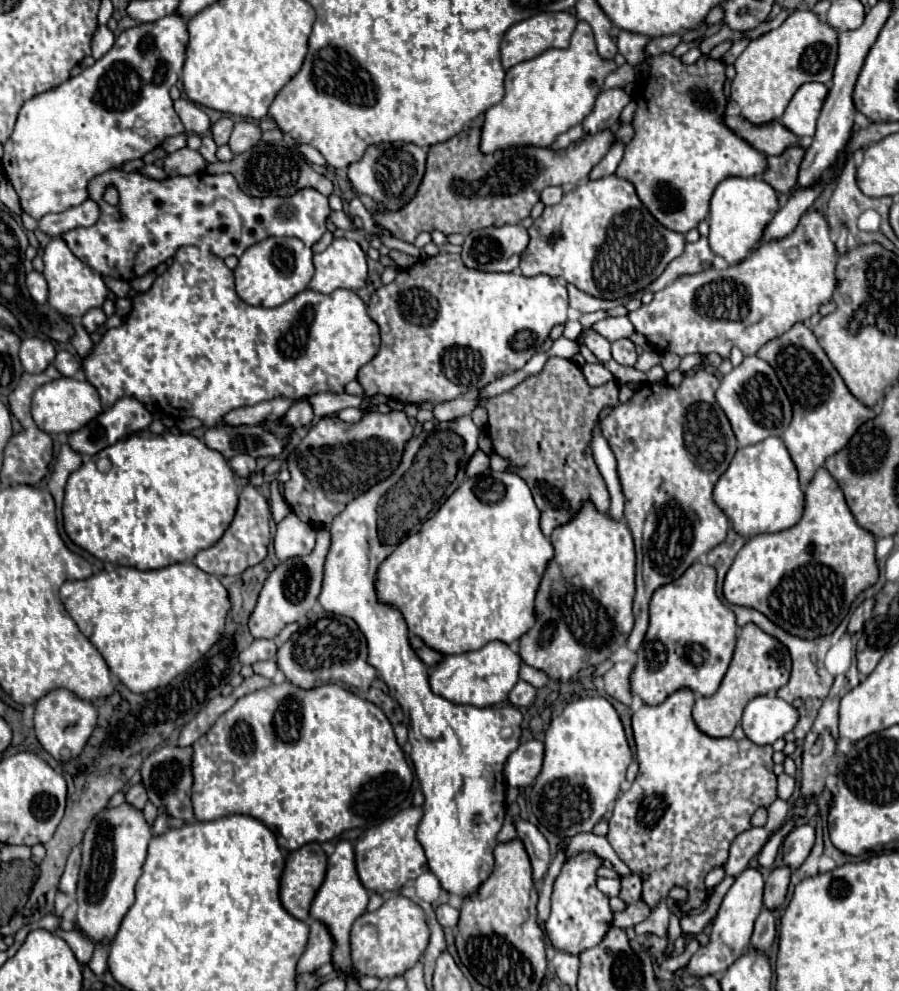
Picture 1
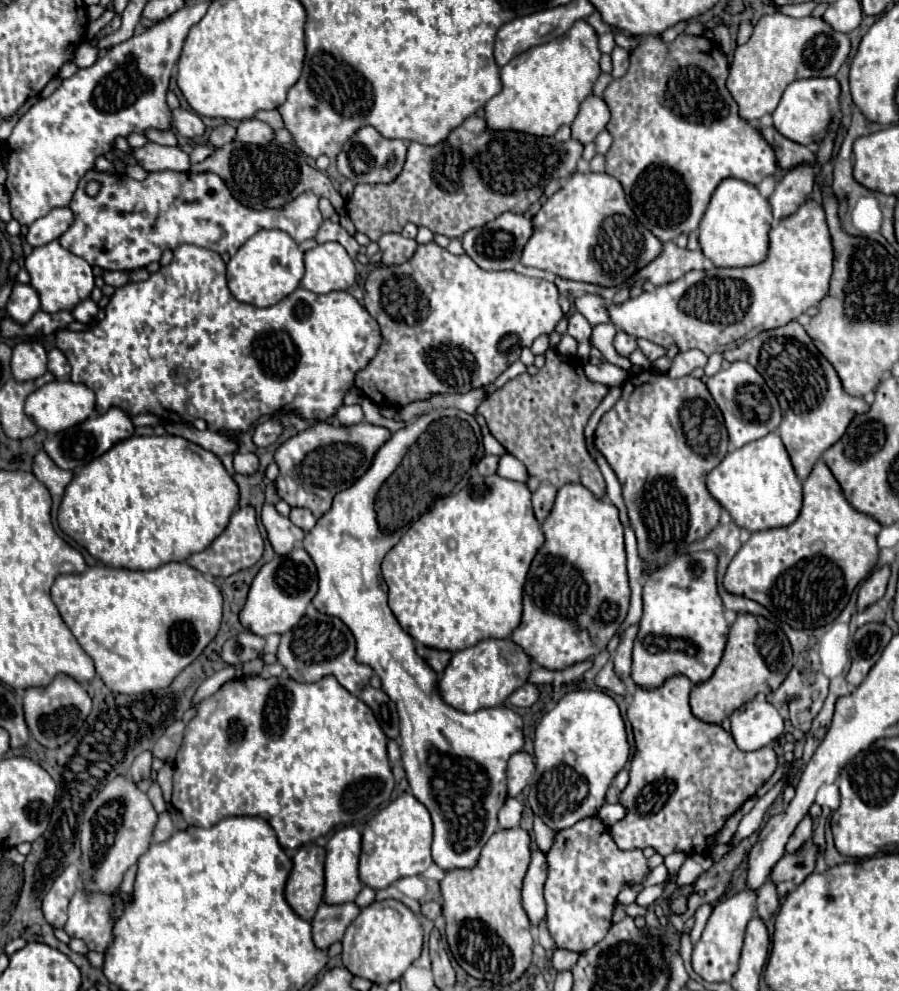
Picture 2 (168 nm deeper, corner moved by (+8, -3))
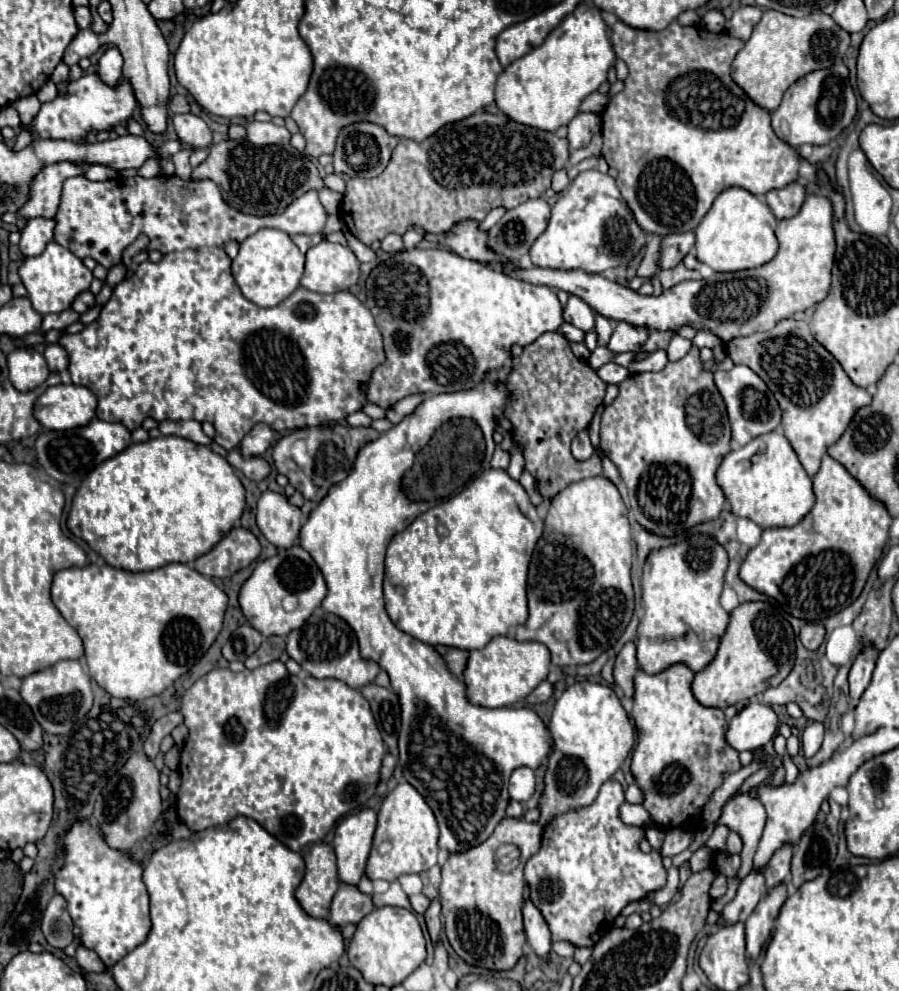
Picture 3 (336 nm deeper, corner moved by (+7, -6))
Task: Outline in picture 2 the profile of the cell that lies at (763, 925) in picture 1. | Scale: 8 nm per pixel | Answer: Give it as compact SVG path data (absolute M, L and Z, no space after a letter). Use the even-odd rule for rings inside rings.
M766 880L762 884L762 888L756 892L756 904L758 904L758 916L764 918L764 920L768 920L770 914L780 904L780 898L778 898L778 892L776 892L776 886L774 886L774 880Z

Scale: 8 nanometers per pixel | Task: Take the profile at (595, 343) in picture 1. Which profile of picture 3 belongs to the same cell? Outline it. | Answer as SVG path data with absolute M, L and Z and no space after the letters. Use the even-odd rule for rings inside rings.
M571 295L565 309L563 309L563 319L571 325L575 325L577 329L583 331L591 331L595 327L595 319L593 319L593 309L581 301L579 297Z

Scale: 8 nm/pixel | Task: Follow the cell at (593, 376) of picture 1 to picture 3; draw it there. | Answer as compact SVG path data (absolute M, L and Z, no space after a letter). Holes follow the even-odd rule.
M605 363L603 367L597 369L597 375L607 383L607 385L619 385L623 379L629 377L629 369L615 365L615 363Z

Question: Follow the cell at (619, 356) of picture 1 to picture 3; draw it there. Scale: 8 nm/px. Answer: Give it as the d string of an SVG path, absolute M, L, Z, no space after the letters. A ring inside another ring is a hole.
M621 321L611 333L607 349L611 353L635 353L647 341L647 337L647 329L635 329L633 325Z

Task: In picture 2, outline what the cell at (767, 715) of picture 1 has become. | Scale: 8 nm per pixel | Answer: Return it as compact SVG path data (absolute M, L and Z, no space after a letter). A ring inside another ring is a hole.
M752 700L730 714L732 736L740 750L750 752L774 742L782 730L784 720L778 710L766 700Z

